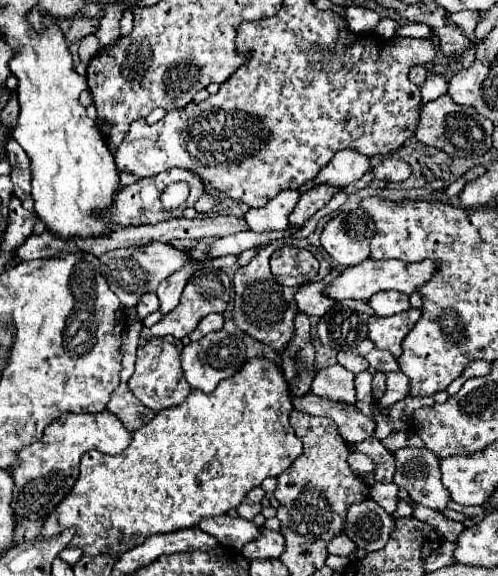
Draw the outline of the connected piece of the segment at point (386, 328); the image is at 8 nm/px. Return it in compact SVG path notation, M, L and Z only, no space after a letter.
M408 309L398 315L390 317L376 317L368 319L368 339L376 345L376 349L388 349L394 357L402 355L402 339L410 333L410 329L420 319L420 309Z

